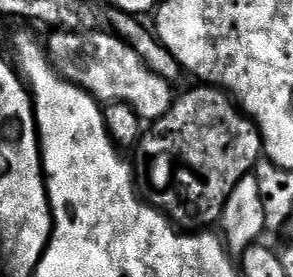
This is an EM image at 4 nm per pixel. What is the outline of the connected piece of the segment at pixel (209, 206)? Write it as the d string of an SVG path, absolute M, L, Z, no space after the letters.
M194 86L198 88L190 88L186 93L179 95L174 101L174 105L168 110L168 114L164 114L164 118L153 121L141 134L141 139L136 145L136 151L132 156L132 167L134 170L134 178L138 185L138 191L142 193L142 199L147 200L161 212L166 213L175 225L181 226L186 230L206 230L211 226L217 225L222 219L222 211L225 203L228 202L229 195L236 189L237 183L245 176L251 175L255 171L258 161L263 159L264 149L262 146L262 135L258 132L258 125L241 111L233 99L221 88L213 86Z

